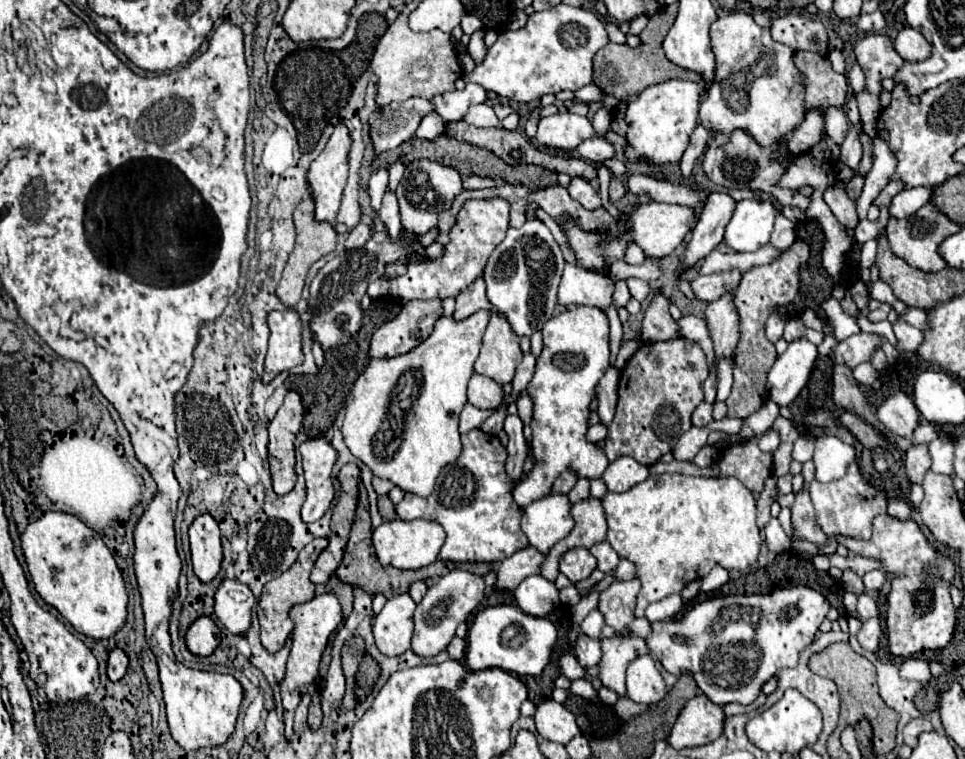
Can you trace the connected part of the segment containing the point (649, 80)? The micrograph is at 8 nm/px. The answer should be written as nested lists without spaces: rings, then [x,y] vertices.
[[[671,3],[663,9],[659,9],[649,25],[645,27],[645,31],[641,33],[643,45],[631,49],[627,45],[617,45],[617,43],[607,43],[605,47],[601,47],[595,53],[593,59],[593,83],[605,93],[605,95],[613,95],[617,101],[629,101],[635,95],[639,95],[641,91],[645,91],[649,85],[657,85],[661,81],[669,81],[669,79],[685,79],[685,81],[699,81],[701,75],[695,71],[687,71],[681,69],[677,65],[673,65],[665,55],[663,55],[663,39],[667,35],[667,31],[671,29],[673,21],[677,15],[677,3]]]

